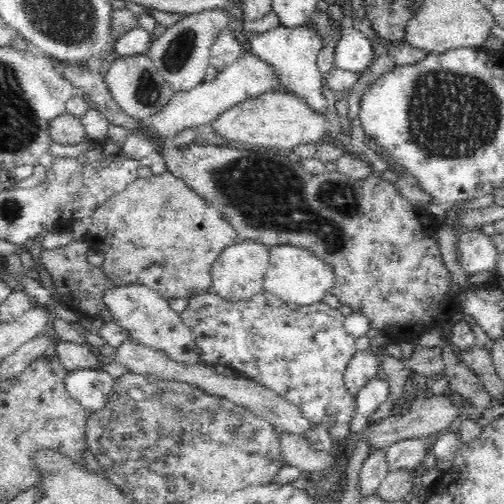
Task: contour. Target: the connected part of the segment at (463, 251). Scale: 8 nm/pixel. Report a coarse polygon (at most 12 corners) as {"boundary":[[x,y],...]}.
{"boundary":[[459,232],[462,270],[492,271],[500,255],[490,236]]}

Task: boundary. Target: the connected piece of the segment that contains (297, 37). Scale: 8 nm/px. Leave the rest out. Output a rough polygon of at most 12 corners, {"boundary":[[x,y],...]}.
{"boundary":[[317,26],[245,31],[284,90],[327,119]]}

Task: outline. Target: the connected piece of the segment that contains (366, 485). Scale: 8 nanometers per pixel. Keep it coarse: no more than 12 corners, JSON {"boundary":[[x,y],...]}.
{"boundary":[[370,449],[360,469],[360,498],[376,493],[388,473],[384,450]]}

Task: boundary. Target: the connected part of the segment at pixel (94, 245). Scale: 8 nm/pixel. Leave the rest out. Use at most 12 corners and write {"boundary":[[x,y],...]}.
{"boundary":[[168,170],[92,214],[84,239],[114,286],[208,291],[238,241]]}

